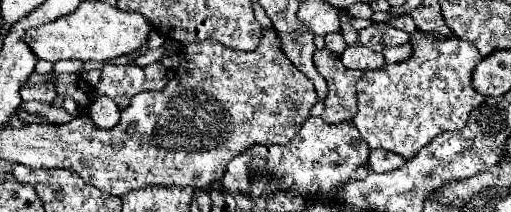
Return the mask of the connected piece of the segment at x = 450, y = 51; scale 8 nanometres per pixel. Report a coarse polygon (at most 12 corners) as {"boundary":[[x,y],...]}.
{"boundary":[[413,32],[401,64],[363,72],[357,130],[415,156],[485,100],[483,56]]}

